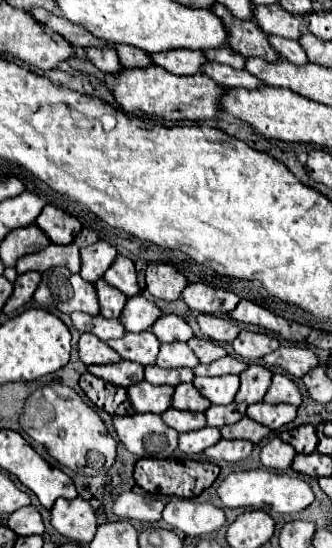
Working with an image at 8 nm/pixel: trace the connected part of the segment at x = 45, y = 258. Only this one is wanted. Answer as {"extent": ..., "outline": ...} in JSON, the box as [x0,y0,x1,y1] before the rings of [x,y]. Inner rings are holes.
{"extent":[16,243,80,273],"outline":[[[68,243],[68,245],[48,245],[46,249],[32,253],[32,255],[24,255],[18,263],[16,263],[16,271],[18,273],[26,273],[26,271],[46,271],[50,267],[58,267],[64,265],[68,267],[72,273],[80,273],[80,253],[78,253],[78,245],[76,243]]]}

